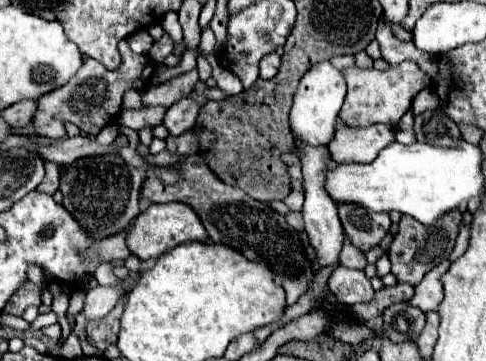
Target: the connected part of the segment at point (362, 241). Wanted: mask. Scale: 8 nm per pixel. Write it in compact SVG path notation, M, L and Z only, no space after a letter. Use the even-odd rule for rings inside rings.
M339 205L339 219L345 235L361 253L367 253L389 233L389 213L375 213L359 205Z

